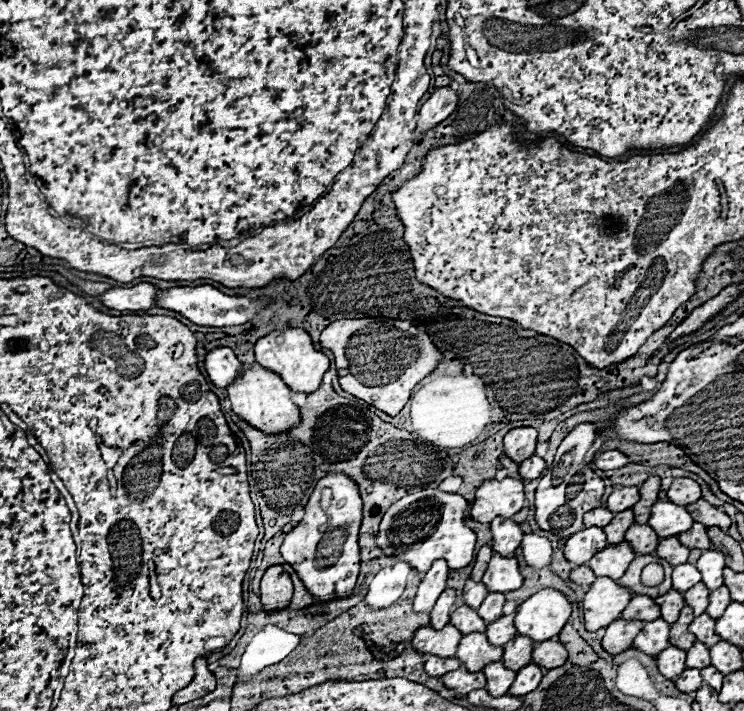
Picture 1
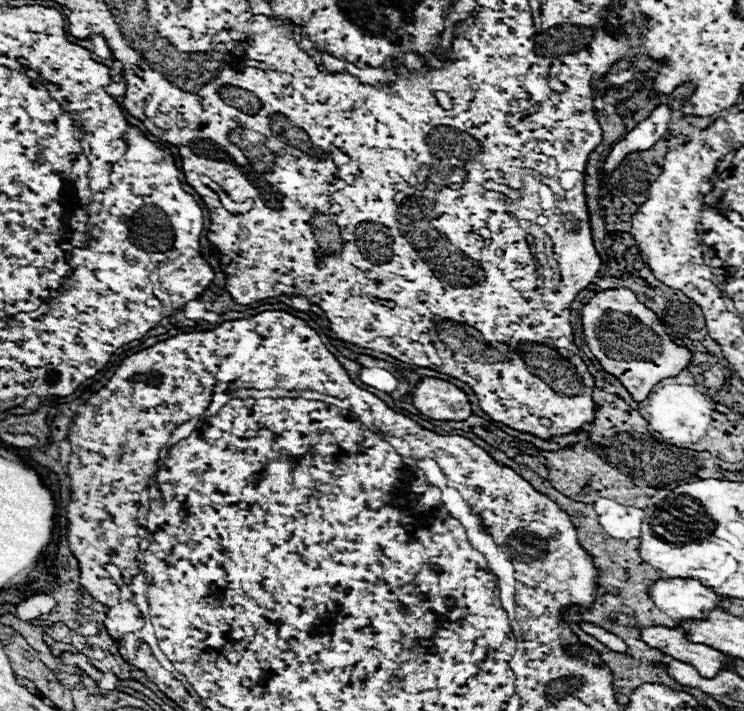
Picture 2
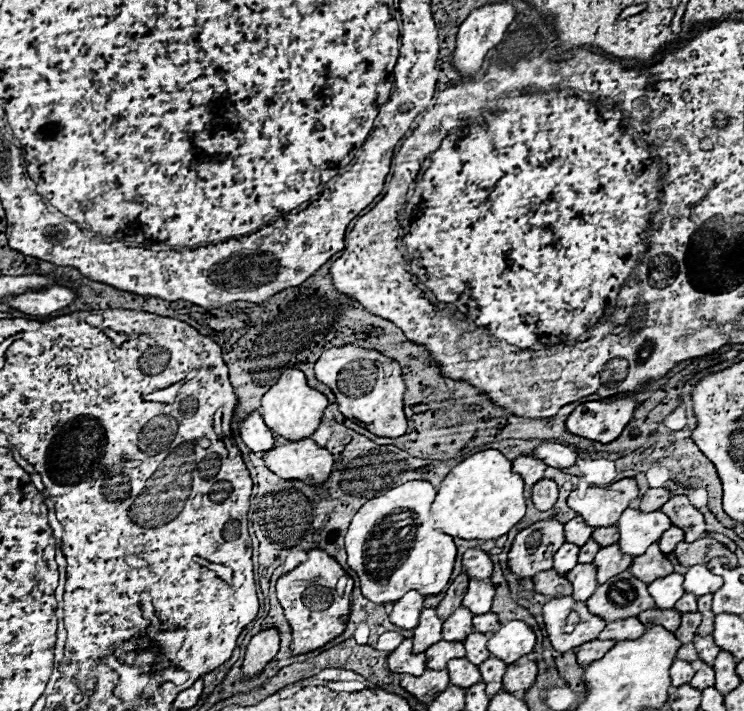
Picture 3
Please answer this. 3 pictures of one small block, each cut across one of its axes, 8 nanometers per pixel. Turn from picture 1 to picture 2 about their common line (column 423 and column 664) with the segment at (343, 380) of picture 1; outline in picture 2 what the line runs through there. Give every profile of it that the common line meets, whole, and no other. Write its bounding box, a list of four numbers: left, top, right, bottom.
[582,288,692,402]

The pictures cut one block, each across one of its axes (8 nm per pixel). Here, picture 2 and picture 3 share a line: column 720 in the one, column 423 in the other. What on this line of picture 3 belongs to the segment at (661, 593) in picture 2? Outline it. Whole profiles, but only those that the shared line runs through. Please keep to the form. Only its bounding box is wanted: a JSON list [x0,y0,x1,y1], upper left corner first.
[390,590,424,630]

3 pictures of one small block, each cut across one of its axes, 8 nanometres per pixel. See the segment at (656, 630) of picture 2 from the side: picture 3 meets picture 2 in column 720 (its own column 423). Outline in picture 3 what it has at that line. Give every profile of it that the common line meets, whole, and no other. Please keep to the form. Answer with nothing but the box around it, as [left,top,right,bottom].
[388,638,426,676]

